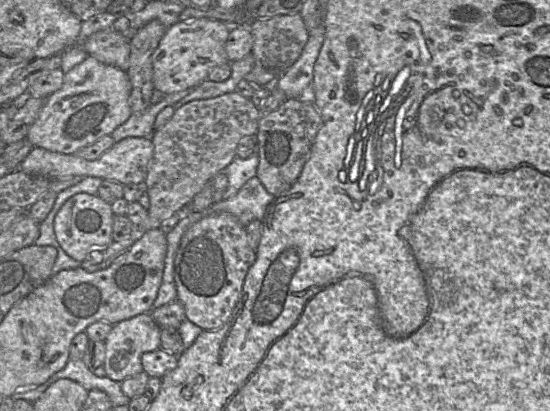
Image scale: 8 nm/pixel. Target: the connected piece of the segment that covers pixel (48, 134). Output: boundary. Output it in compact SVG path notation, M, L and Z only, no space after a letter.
M88 56L64 74L60 89L47 97L26 139L33 147L63 154L77 150L110 135L131 115L131 83L125 71Z

